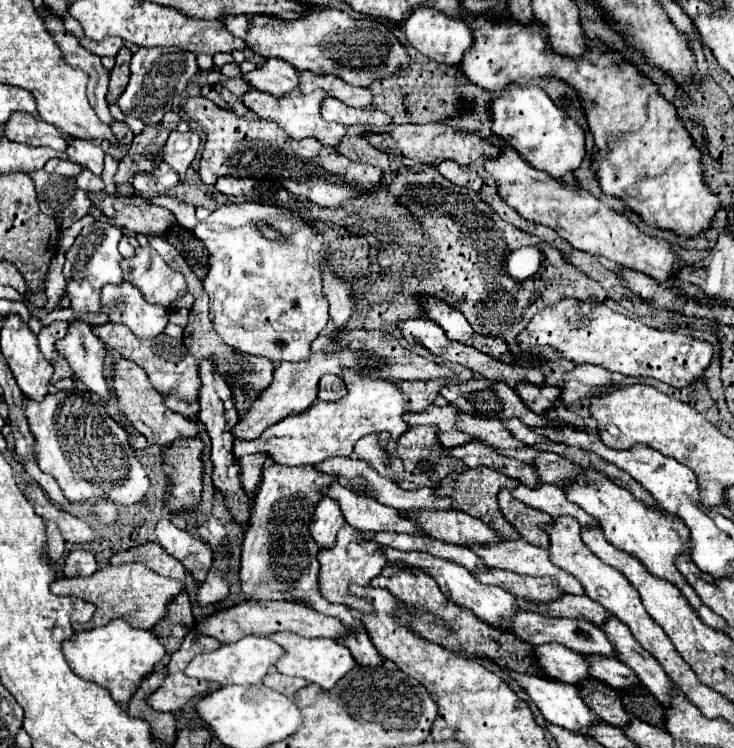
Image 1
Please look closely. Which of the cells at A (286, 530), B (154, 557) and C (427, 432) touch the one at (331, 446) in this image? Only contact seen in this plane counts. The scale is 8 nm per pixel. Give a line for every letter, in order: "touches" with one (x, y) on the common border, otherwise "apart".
A: touches (290, 465)
B: apart
C: touches (401, 434)

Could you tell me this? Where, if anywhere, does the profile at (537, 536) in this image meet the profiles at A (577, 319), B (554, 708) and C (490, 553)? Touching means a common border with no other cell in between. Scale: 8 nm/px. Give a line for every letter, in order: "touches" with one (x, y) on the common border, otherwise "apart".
A: apart
B: apart
C: touches (532, 543)

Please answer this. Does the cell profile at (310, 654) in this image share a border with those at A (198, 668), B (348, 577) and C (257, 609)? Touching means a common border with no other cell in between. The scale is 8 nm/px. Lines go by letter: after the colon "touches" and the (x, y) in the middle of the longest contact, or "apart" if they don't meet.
A: touches (280, 646)
B: apart
C: touches (301, 635)

